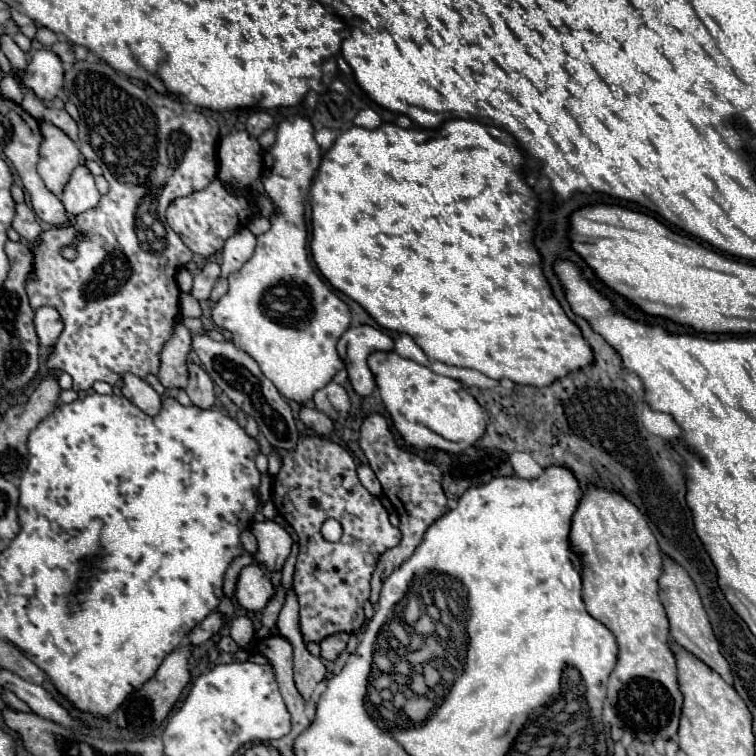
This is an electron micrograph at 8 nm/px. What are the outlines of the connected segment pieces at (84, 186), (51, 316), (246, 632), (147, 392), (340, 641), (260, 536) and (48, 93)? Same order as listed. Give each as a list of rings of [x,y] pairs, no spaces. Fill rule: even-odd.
[[[86,165],[76,167],[68,185],[64,187],[64,193],[60,195],[60,201],[66,207],[66,213],[80,215],[96,207],[98,199],[100,199],[100,193],[94,185],[94,175],[88,171]]]
[[[54,307],[36,309],[34,325],[36,325],[36,333],[38,333],[38,339],[40,339],[42,347],[54,345],[56,339],[60,337],[60,333],[62,333],[62,329],[64,329],[62,317],[58,315],[58,311]]]
[[[236,617],[230,625],[230,637],[234,641],[238,641],[238,645],[248,645],[248,641],[252,641],[254,637],[254,623],[250,617]]]
[[[124,373],[122,375],[122,393],[126,399],[130,399],[136,407],[140,407],[144,413],[148,415],[156,415],[160,411],[160,395],[140,377],[132,375],[132,373]]]
[[[334,633],[334,635],[328,635],[326,639],[322,639],[322,641],[320,641],[322,657],[334,661],[334,659],[336,659],[344,649],[346,649],[348,637],[350,637],[348,633]]]
[[[262,521],[252,527],[252,533],[258,541],[258,553],[254,555],[254,559],[268,571],[282,569],[292,549],[292,537],[286,527],[276,521]]]
[[[48,49],[34,51],[22,83],[30,87],[40,99],[52,101],[64,83],[64,69],[60,57]]]

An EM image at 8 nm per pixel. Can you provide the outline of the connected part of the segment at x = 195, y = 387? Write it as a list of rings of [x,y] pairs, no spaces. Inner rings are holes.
[[[188,359],[188,375],[190,377],[188,377],[186,393],[192,399],[192,403],[198,405],[198,407],[202,407],[202,409],[212,407],[214,401],[216,401],[216,397],[214,397],[214,383],[208,377],[208,373],[198,363],[194,363],[192,359]]]

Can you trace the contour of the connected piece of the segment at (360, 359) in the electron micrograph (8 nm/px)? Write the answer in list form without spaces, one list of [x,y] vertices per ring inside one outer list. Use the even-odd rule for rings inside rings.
[[[368,325],[350,327],[338,341],[338,355],[348,369],[354,391],[362,397],[370,395],[376,387],[374,375],[368,367],[368,355],[372,351],[394,351],[394,341],[380,329]]]

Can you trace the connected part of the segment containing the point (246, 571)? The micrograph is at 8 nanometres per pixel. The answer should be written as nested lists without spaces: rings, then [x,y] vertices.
[[[248,565],[242,569],[236,583],[236,599],[248,611],[262,611],[274,595],[270,577],[260,565]]]

